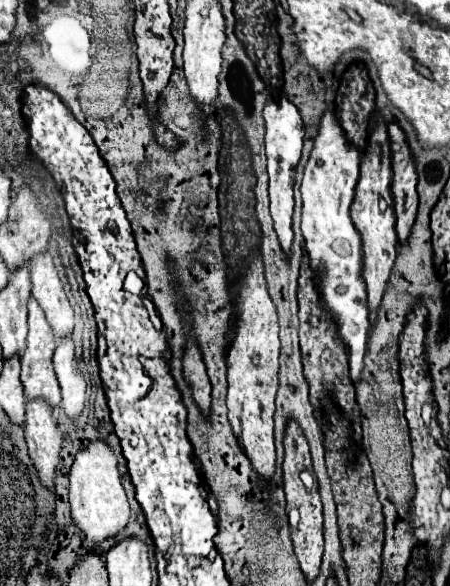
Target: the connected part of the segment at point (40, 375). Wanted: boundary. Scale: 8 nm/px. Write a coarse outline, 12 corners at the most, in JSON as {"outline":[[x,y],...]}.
{"outline":[[29,299],[29,335],[21,357],[27,399],[59,407],[55,337]]}

